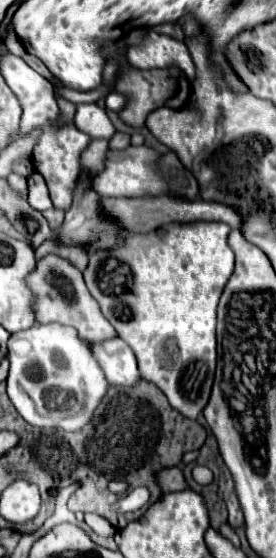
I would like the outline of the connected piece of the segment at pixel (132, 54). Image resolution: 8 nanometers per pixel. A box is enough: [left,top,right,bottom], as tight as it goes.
[127,30,195,82]

